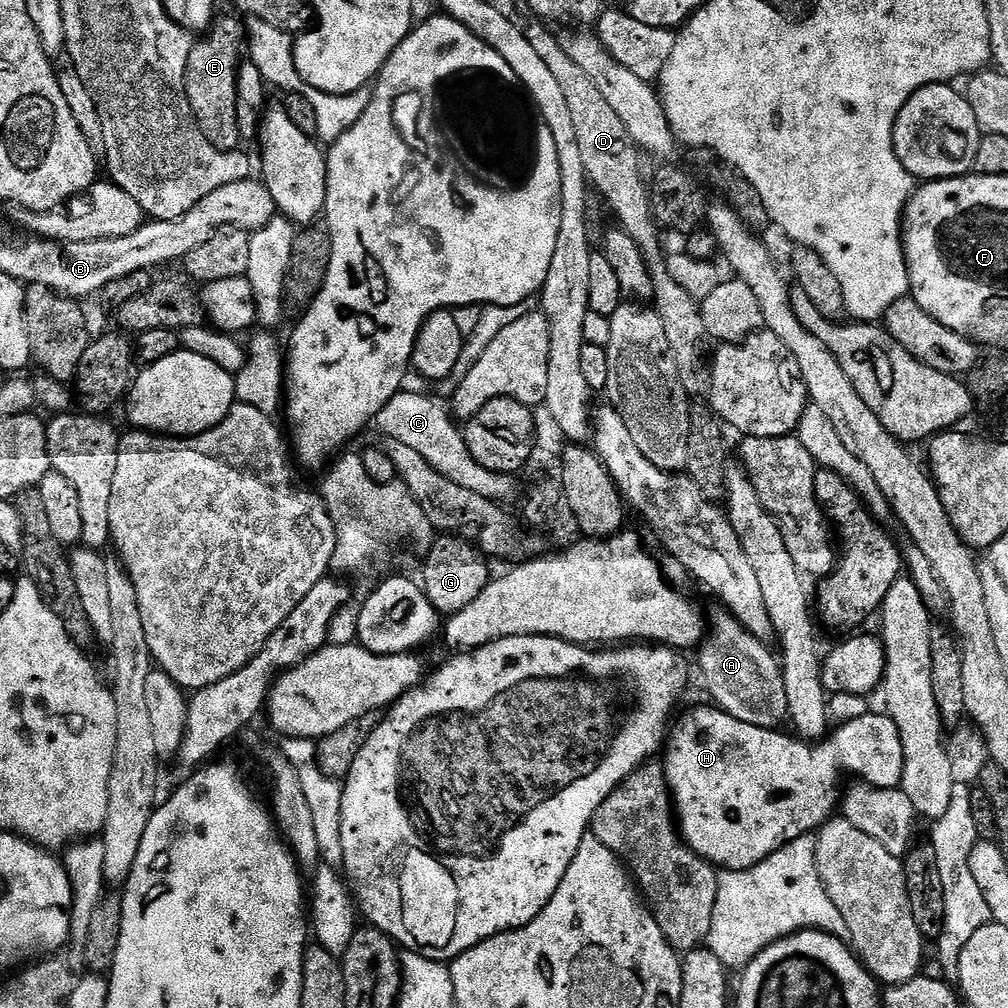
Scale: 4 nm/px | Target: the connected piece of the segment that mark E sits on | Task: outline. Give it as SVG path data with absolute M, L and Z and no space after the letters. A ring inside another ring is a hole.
M217 15L202 38L193 43L190 58L186 62L184 79L186 98L190 102L190 110L194 110L194 118L202 134L206 134L215 148L223 152L237 151L242 144L238 130L236 83L242 63L240 52L242 56L242 45L246 40L246 24L239 15L236 16Z

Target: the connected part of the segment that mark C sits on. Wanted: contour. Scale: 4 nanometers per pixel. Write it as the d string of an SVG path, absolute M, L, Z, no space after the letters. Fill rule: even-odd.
M401 390L376 416L374 422L382 430L381 433L413 447L440 474L445 475L458 486L497 502L510 499L516 492L516 478L509 473L486 470L470 453L463 431L451 413L430 397L408 391Z

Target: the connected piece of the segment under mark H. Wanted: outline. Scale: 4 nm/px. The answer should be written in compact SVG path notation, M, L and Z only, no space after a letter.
M711 707L712 708L692 708L689 712L682 713L683 711L681 711L679 713L678 719L671 729L670 739L663 749L662 763L664 765L664 773L668 779L668 786L672 790L674 812L678 817L678 827L681 836L684 837L685 844L696 851L703 860L710 861L717 869L741 872L747 868L753 868L755 864L765 860L771 852L777 852L779 848L785 848L791 840L796 840L799 836L807 836L815 833L827 820L833 819L835 812L832 811L834 811L835 808L837 811L838 805L841 803L842 784L840 788L840 775L842 775L843 772L849 772L852 778L859 778L863 783L873 784L876 788L900 788L900 771L904 765L904 755L900 749L898 726L894 726L894 722L887 714L880 714L880 716L867 714L854 718L853 721L846 721L836 728L838 729L837 732L835 729L831 734L825 736L823 740L812 743L801 740L792 734L787 736L784 730L750 726L746 722L734 718L728 712L720 711L719 707Z

